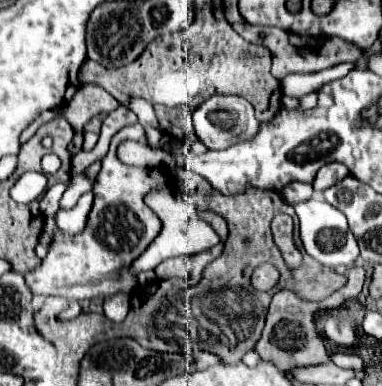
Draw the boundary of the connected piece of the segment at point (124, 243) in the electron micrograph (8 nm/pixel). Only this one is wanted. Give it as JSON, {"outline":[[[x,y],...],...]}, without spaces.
{"outline":[[[139,123],[121,129],[111,139],[109,153],[102,159],[97,181],[93,185],[95,201],[87,227],[77,237],[59,237],[39,267],[25,273],[25,283],[33,295],[57,295],[83,301],[93,297],[109,297],[117,291],[131,293],[137,287],[137,279],[129,273],[129,267],[161,231],[161,219],[145,205],[145,195],[155,187],[165,187],[171,177],[169,173],[165,175],[163,167],[129,167],[121,163],[117,159],[117,147],[123,141],[149,145],[145,129]]]}

